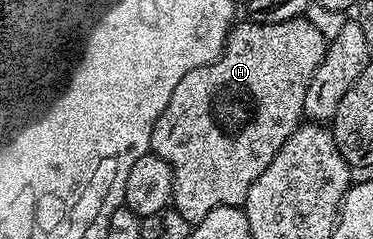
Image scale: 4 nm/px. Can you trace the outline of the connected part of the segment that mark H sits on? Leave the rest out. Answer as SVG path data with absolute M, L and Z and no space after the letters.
M293 17L284 23L239 20L226 37L222 54L212 63L196 67L176 83L168 107L156 119L150 148L172 167L173 208L184 219L196 223L221 205L245 206L246 196L260 171L276 159L276 151L298 129L303 120L304 91L316 75L316 67L326 54L327 39L306 20Z

